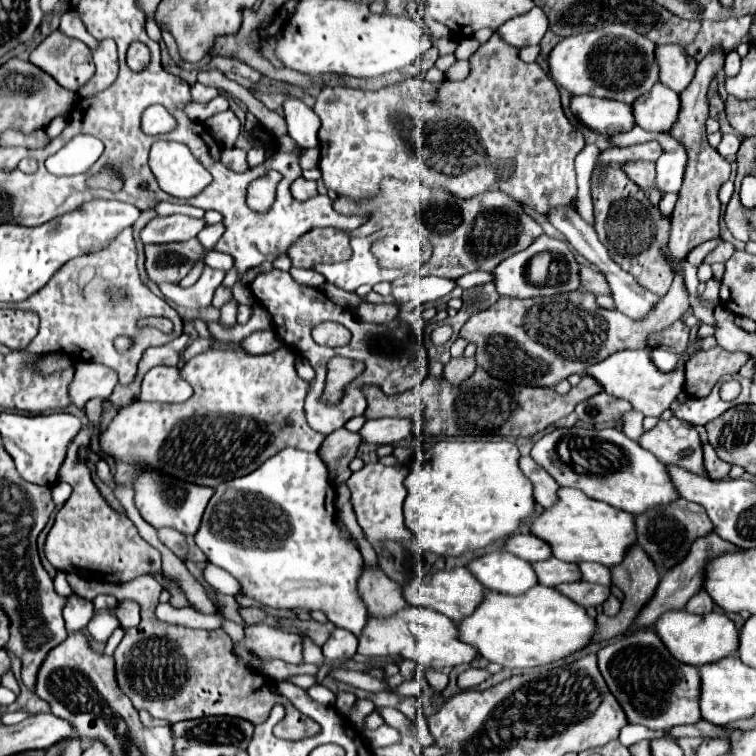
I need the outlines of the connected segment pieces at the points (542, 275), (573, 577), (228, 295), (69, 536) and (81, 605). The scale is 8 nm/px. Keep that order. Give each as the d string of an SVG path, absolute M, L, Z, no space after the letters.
M541 236L523 252L505 258L497 268L491 270L493 286L501 296L509 298L533 298L533 296L553 296L559 292L569 292L579 288L579 264L569 250L567 242Z
M557 558L531 562L531 566L537 572L537 582L545 584L545 586L555 586L555 584L563 584L563 582L577 582L577 580L581 580L577 564L561 562Z
M219 286L217 292L215 292L215 298L213 298L213 306L215 306L215 308L221 308L221 306L227 304L231 298L233 298L231 288L227 288L227 286Z
M94 398L85 405L85 412L89 419L89 426L83 428L67 446L65 462L59 468L59 480L67 482L73 488L73 494L65 502L65 506L57 512L55 524L47 534L45 540L45 556L47 560L63 572L73 572L85 580L97 580L97 582L129 582L143 574L155 574L155 578L165 586L165 590L171 592L171 604L175 608L189 606L185 594L177 588L177 584L163 576L161 572L161 554L149 546L137 532L135 524L115 512L99 494L95 488L89 468L77 462L77 452L81 446L87 446L91 440L91 434L100 432L99 425L103 412L103 400Z
M71 594L67 598L67 604L63 608L63 620L65 620L69 632L85 628L93 616L95 616L95 608L93 608L91 600L85 600L77 594Z

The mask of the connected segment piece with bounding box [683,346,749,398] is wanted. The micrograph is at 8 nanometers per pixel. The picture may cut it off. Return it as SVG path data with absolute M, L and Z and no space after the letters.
M721 346L697 352L685 366L685 394L689 398L705 398L711 388L725 376L735 374L749 360L745 352L727 352Z

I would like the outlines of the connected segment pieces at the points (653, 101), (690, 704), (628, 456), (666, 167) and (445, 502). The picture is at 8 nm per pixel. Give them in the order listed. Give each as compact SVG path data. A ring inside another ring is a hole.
M657 82L631 104L635 124L649 132L669 132L679 116L679 104L679 94Z
M639 630L633 636L609 642L597 652L597 662L611 694L619 700L631 724L643 724L667 732L673 726L701 720L699 670L675 660L655 632Z
M557 428L533 446L531 458L545 468L559 486L577 488L589 498L629 514L641 514L651 506L669 504L679 498L665 464L617 428Z
M655 134L655 138L659 140L663 154L657 160L657 180L653 186L661 192L661 196L665 196L669 192L677 192L681 188L683 172L685 172L685 164L687 164L687 152L669 134Z
M443 440L433 444L425 454L421 454L409 468L409 476L405 478L405 488L407 488L407 498L405 498L405 506L403 506L403 514L405 514L405 524L407 528L413 532L413 536L419 540L419 546L423 550L435 552L435 554L443 554L443 556L461 556L463 552L469 550L479 550L485 548L489 544L493 544L499 538L507 538L511 536L523 518L529 518L533 514L535 508L535 498L533 498L533 484L523 476L523 472L517 468L517 458L519 458L519 450L515 444L507 442L507 440L499 440L499 442L459 442L459 440Z

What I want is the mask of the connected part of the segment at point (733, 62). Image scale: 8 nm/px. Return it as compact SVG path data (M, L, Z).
M731 50L725 56L725 74L727 76L735 76L739 72L739 66L741 66L741 56L735 50Z

